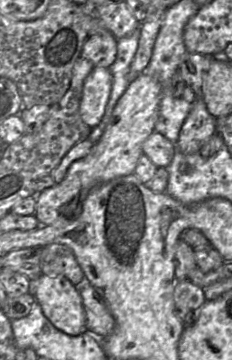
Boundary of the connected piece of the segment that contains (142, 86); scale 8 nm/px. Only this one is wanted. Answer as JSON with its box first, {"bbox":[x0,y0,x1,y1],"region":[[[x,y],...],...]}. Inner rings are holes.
{"bbox":[35,72,161,226],"region":[[[144,72],[135,78],[118,100],[101,138],[83,158],[74,161],[65,176],[54,186],[36,195],[35,216],[41,226],[53,225],[60,219],[76,219],[90,191],[99,184],[134,173],[143,155],[144,141],[155,131],[159,116],[161,86]]]}

